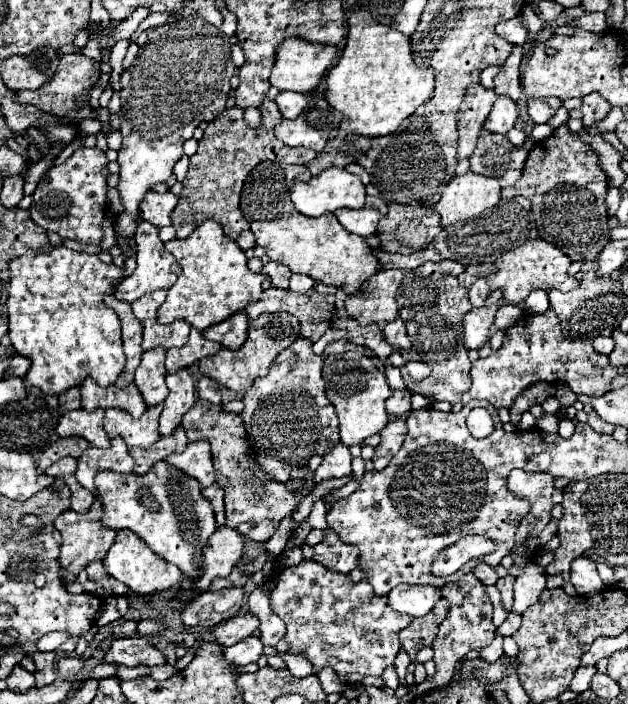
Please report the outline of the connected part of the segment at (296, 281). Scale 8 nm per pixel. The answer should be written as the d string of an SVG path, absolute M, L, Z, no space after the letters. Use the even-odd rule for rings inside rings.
M293 274L291 276L291 290L293 292L307 292L309 288L313 288L315 280L307 274Z

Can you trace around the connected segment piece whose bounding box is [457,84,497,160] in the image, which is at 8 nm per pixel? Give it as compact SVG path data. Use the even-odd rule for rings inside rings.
M471 84L465 90L465 100L457 112L457 130L459 130L459 154L457 160L463 160L473 154L479 132L497 100L497 94L483 84Z

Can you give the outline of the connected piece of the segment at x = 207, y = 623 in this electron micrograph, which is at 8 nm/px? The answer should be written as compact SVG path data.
M223 588L217 592L205 592L187 604L187 608L181 612L181 620L185 626L199 626L209 630L235 616L241 604L243 604L241 588Z

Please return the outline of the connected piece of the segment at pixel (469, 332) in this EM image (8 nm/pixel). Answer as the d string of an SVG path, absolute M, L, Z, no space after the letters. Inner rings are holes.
M497 304L473 308L469 314L465 314L463 340L465 340L467 350L479 350L487 344L489 328L495 322L495 312L497 312Z

